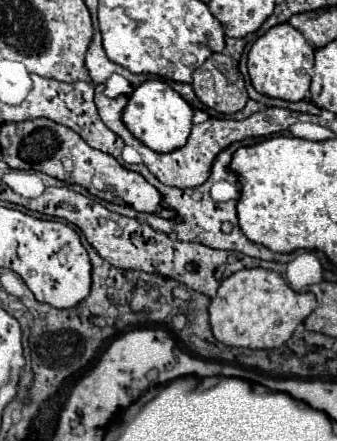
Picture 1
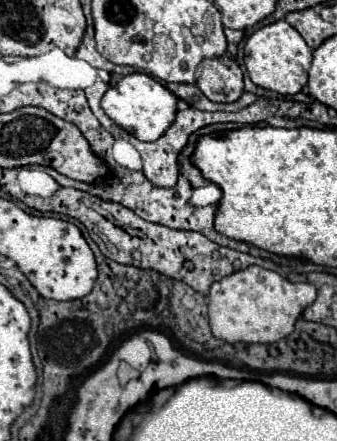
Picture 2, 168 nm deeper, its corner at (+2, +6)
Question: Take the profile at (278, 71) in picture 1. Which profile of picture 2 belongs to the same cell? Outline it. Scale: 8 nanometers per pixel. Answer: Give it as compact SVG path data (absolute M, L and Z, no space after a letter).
M284 20L258 28L246 42L244 64L250 74L250 80L256 86L268 88L282 96L298 94L308 82L308 68L312 62L312 50L304 38Z

